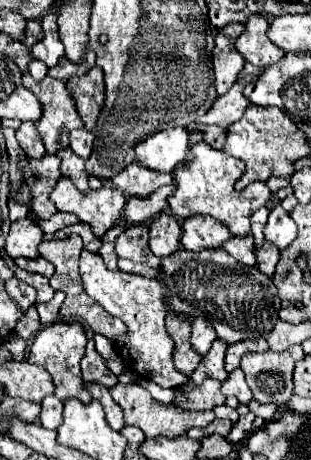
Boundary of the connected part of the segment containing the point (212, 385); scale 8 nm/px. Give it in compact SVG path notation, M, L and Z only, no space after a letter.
M205 379L189 393L179 395L179 407L187 407L191 411L207 411L225 403L225 395L219 391L221 383L215 379Z

